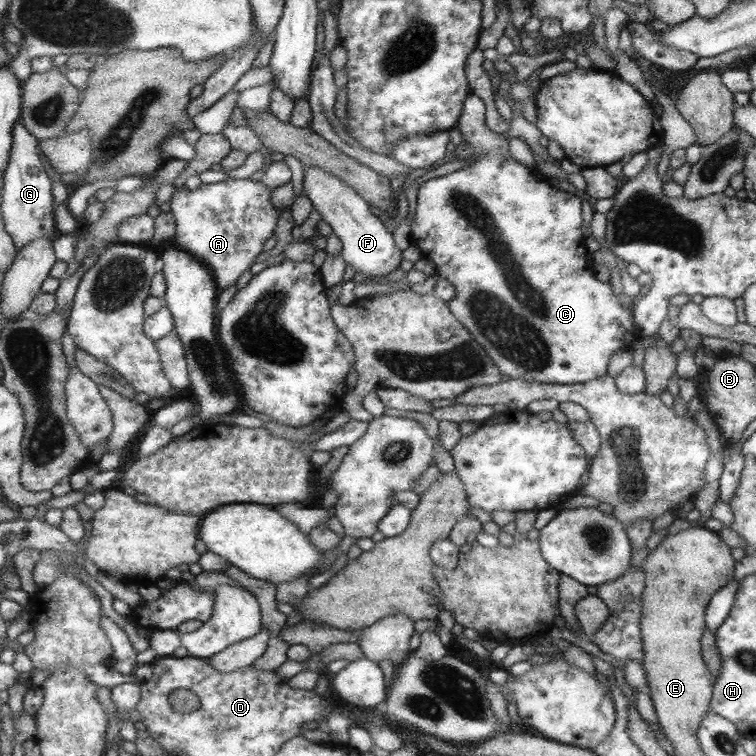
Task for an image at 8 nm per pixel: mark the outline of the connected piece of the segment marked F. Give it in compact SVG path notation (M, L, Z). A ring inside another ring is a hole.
M303 165L301 192L309 198L321 220L331 227L332 233L341 241L341 252L338 255L347 266L372 278L384 277L398 268L402 250L395 247L392 234L385 229L383 219L369 211L369 202L351 186L327 170Z

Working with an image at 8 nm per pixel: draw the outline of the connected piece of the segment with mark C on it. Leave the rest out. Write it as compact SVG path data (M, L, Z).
M469 95L465 101L463 112L460 114L460 121L454 128L451 135L457 140L467 141L467 147L473 147L472 162L460 170L453 171L443 176L428 179L419 185L416 194L416 209L410 224L410 244L417 246L421 258L431 260L434 264L436 275L447 280L454 288L455 295L449 299L448 306L453 315L469 331L469 334L484 347L485 354L489 356L500 368L501 374L510 376L511 379L521 379L527 382L539 382L551 385L577 385L595 378L605 376L607 360L615 350L626 350L631 348L633 343L640 337L639 327L635 323L635 310L633 303L624 306L619 301L617 294L609 282L601 283L593 276L591 270L591 256L587 256L587 250L583 246L581 236L581 204L571 193L553 190L547 184L531 184L527 178L531 176L531 170L525 165L515 162L509 153L506 152L508 140L502 134L493 133L485 128L483 124L483 100L477 95Z

